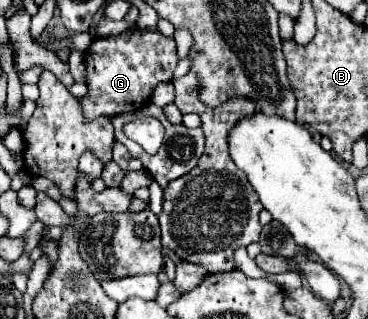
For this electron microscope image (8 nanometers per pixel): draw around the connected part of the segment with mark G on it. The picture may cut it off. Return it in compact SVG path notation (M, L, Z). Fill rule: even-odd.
M135 29L115 37L95 39L85 53L89 95L83 99L83 105L89 115L87 119L95 119L99 115L115 117L143 107L157 83L171 81L177 61L175 41L157 31Z

